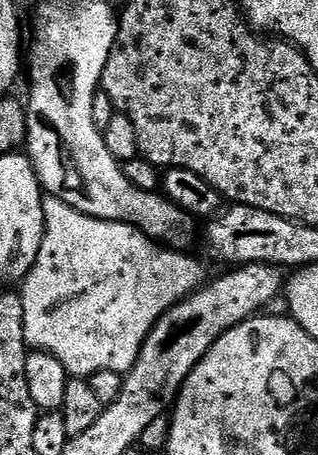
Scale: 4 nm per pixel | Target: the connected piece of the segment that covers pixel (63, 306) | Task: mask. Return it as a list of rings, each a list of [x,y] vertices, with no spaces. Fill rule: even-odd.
[[[45,194],[42,249],[38,249],[38,257],[18,291],[29,348],[58,357],[73,379],[91,380],[103,371],[127,375],[154,325],[175,303],[206,282],[204,267],[194,256],[172,250],[176,249],[161,245],[128,223],[95,219]]]

